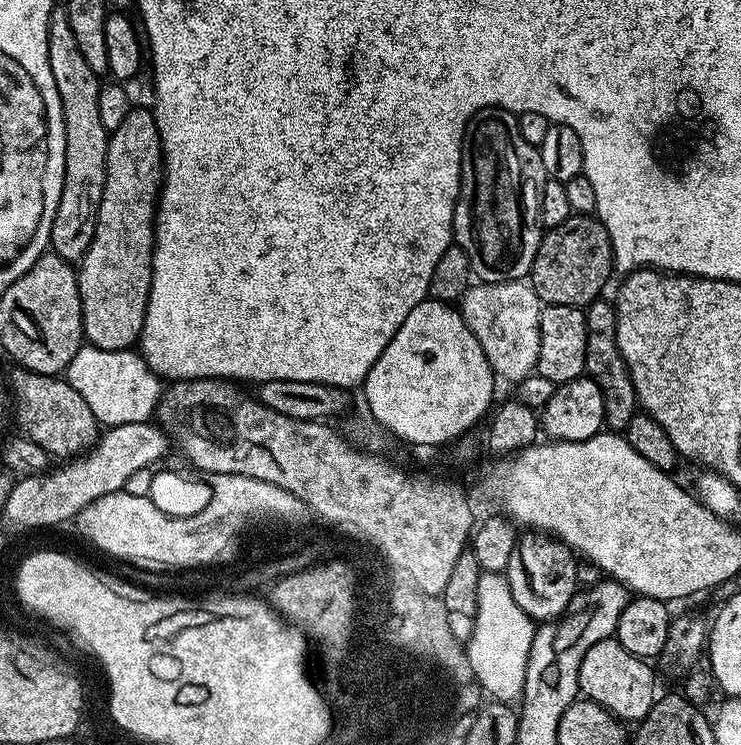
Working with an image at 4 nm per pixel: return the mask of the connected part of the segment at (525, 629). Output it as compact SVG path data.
M481 571L478 578L478 610L472 637L466 642L468 661L477 685L481 684L496 702L516 702L524 695L526 662L537 625L514 602L507 575Z

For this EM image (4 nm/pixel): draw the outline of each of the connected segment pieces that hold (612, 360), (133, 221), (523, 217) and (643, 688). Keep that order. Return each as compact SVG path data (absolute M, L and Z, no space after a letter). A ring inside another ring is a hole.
M596 299L588 305L584 313L586 318L584 370L594 382L598 382L598 390L602 390L605 425L612 430L623 430L627 428L630 418L638 415L638 405L634 382L630 378L630 370L622 358L622 350L618 350L616 341L616 305L611 299L606 299Z
M133 106L130 114L111 132L108 138L108 149L106 150L106 182L102 190L102 202L98 206L96 225L94 226L94 238L86 250L86 254L78 262L78 275L81 294L82 322L84 323L84 338L89 345L102 350L124 350L131 349L140 339L140 331L146 318L146 306L150 298L150 282L152 281L152 251L156 241L156 206L160 199L160 190L164 178L164 151L158 134L158 122L155 111L151 107L140 108Z
M483 108L466 126L458 167L460 197L456 199L452 234L469 256L471 271L486 284L524 280L532 271L542 237L540 190L546 177L539 147L522 138L517 113Z
M615 638L598 642L590 646L590 650L586 650L586 658L582 658L582 666L578 670L580 696L602 706L621 722L644 720L658 699L657 673L654 668L652 673L651 667L653 665L649 661L630 654L630 650L626 650L626 646L619 644Z

